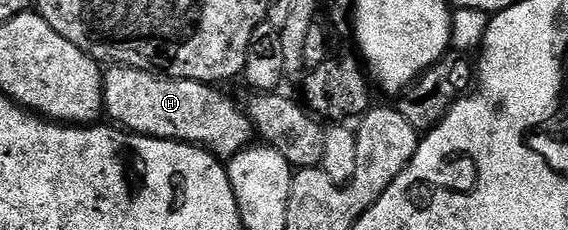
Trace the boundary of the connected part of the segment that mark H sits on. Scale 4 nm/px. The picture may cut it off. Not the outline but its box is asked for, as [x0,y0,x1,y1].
[101,66,253,160]

